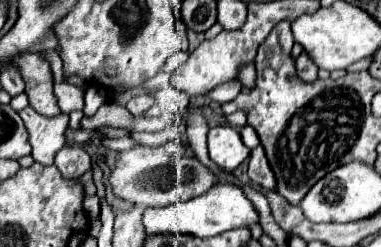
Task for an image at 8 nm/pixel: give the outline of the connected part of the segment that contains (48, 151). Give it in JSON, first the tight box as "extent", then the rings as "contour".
{"extent":[19,106,69,164],"contour":[[[31,106],[19,112],[25,128],[29,132],[29,144],[33,148],[31,156],[39,164],[53,164],[55,154],[65,146],[65,130],[69,126],[67,114],[57,116],[41,116]]]}

